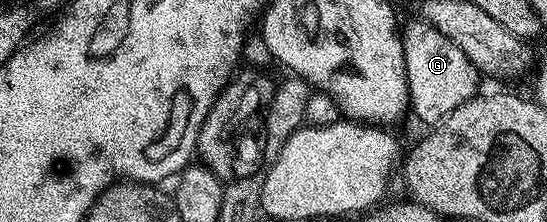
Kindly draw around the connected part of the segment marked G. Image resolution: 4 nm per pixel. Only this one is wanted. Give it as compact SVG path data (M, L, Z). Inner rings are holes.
M416 21L409 27L404 27L401 35L411 110L412 113L413 110L417 113L417 118L421 122L440 124L452 110L474 97L471 73L474 73L475 67L456 44L447 36L443 36L443 32L439 32L424 21Z

